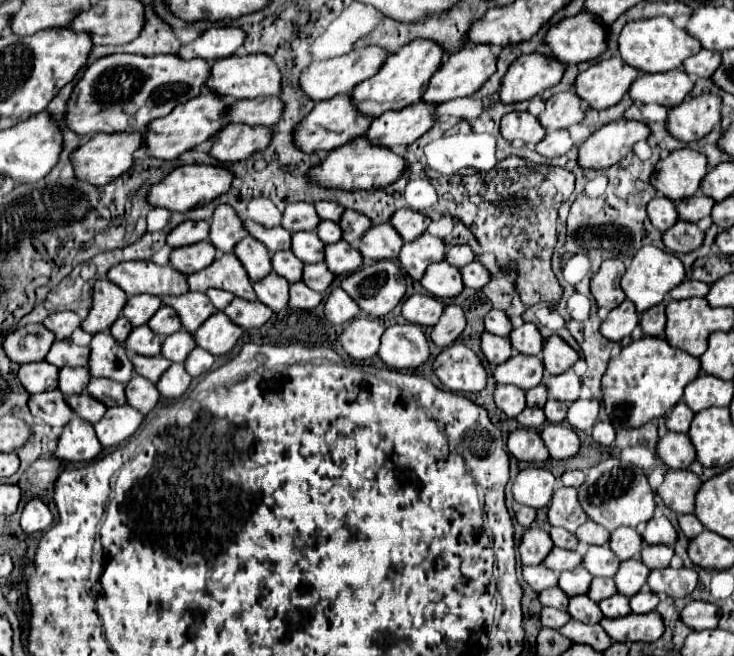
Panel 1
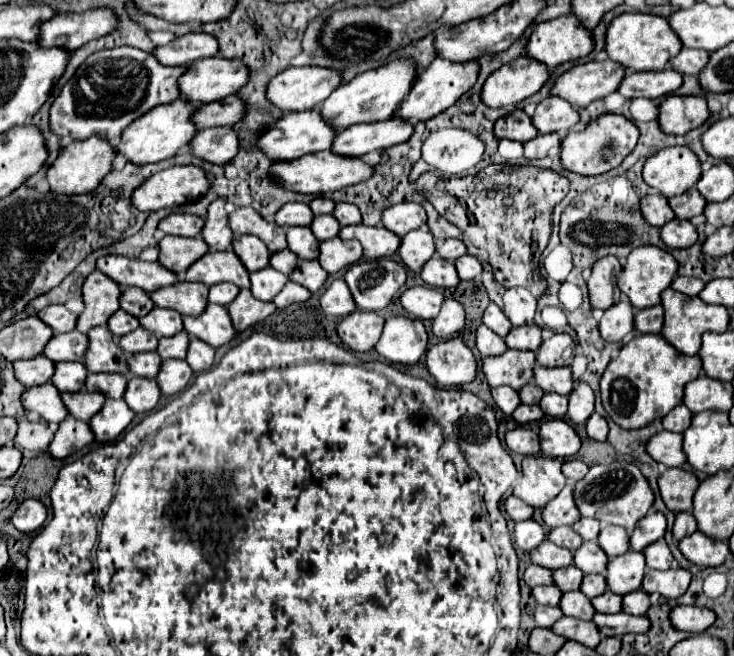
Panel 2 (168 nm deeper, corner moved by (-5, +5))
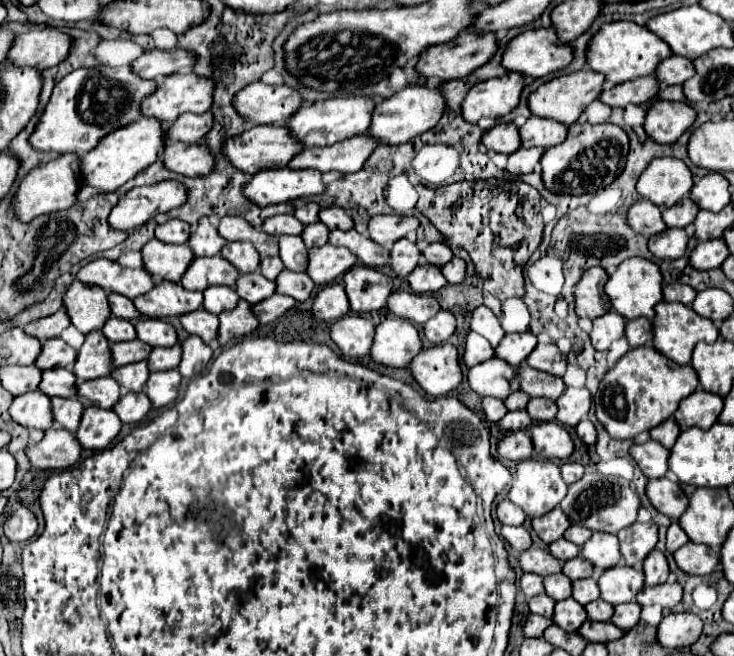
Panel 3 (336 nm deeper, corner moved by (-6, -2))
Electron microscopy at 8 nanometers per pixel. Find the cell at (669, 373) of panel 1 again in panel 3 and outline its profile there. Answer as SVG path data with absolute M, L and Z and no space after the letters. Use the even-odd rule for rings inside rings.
M642 345L642 347L630 349L600 381L600 389L594 395L596 415L598 415L598 421L602 421L602 425L608 429L608 433L614 439L634 439L638 433L650 431L652 427L672 417L674 411L678 409L678 403L684 397L688 397L696 387L698 387L698 373L694 371L694 367L678 365L672 359L666 359L666 355L662 355L652 345Z

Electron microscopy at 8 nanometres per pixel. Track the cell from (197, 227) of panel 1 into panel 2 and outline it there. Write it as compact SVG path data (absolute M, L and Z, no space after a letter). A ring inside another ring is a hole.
M169 214L159 222L159 232L175 234L175 236L197 236L201 232L203 218L193 214Z

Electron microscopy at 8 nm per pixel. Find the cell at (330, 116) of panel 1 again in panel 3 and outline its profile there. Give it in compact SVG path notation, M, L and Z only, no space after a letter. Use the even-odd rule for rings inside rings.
M254 125L252 129L246 129L242 135L228 139L224 145L224 153L232 161L234 167L242 169L248 175L254 175L262 169L274 169L274 167L286 167L294 155L302 153L302 143L294 143L290 135L286 135L286 127L280 125Z

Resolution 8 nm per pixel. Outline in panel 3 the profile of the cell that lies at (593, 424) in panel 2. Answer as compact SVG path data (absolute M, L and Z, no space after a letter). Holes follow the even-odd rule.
M582 419L582 421L578 423L578 427L576 427L576 433L578 433L578 437L580 437L584 443L588 443L588 445L594 445L594 443L596 443L598 433L596 433L596 427L594 427L594 423L592 423L590 419Z

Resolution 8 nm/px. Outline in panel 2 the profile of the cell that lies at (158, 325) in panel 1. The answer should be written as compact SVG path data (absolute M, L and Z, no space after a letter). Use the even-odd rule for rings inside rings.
M153 308L147 316L139 318L139 324L153 332L157 338L161 336L175 336L177 332L183 330L183 320L179 312L165 310L165 308Z

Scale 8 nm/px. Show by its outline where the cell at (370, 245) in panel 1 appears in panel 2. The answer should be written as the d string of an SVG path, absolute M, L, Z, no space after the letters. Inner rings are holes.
M343 226L339 230L341 240L357 238L363 246L363 258L365 260L377 260L377 258L391 258L395 256L397 248L401 246L401 238L389 232L383 226Z

